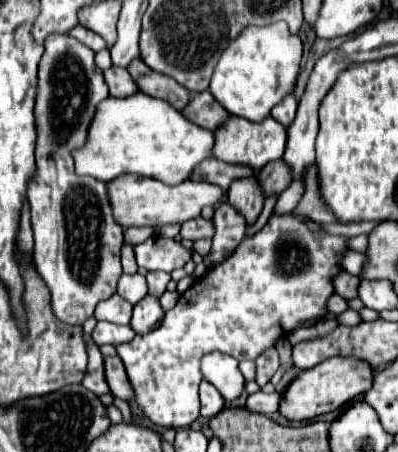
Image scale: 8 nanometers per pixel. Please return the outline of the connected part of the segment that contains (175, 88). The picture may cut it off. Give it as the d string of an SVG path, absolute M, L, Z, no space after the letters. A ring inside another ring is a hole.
M135 59L129 65L129 73L131 73L131 77L135 77L139 91L143 91L151 97L169 101L177 111L183 111L193 97L191 91L183 89L183 85L179 85L175 79L171 79L163 73L155 73L147 65L143 65L141 59Z

